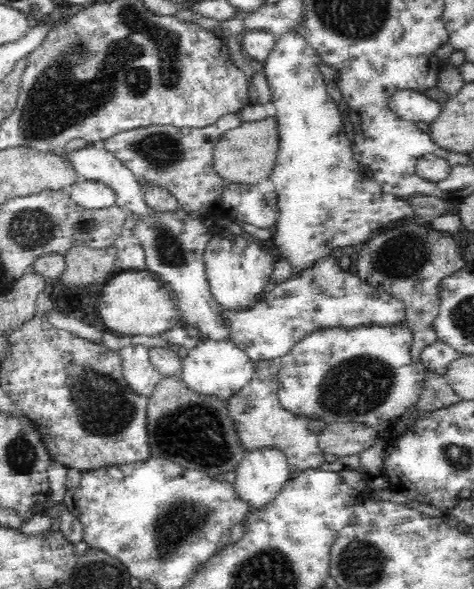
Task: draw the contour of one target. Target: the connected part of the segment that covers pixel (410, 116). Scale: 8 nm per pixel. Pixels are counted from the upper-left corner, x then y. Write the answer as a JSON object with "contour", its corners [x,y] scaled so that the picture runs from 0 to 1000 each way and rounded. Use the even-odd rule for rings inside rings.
{"contour":[[[835,151],[814,165],[814,183],[852,204],[907,211],[930,192],[932,177],[884,151]]]}

